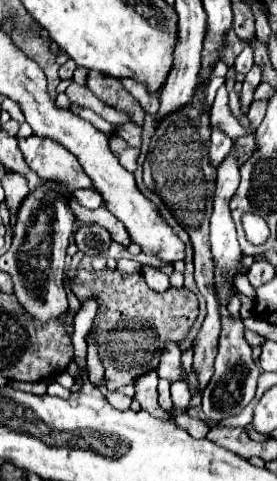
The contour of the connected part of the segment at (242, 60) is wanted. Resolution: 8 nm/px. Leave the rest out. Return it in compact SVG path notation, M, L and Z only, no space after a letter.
M246 47L238 57L236 57L236 63L234 63L234 69L236 73L242 73L246 75L250 71L250 67L254 65L254 57L252 57L252 49Z

